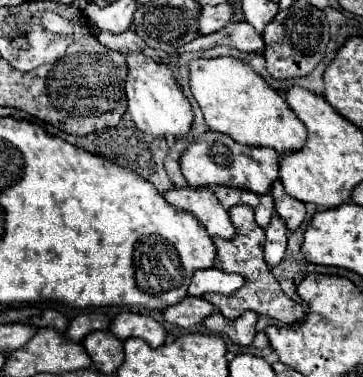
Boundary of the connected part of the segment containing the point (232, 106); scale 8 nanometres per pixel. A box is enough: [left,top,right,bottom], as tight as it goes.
[191,58,307,154]

